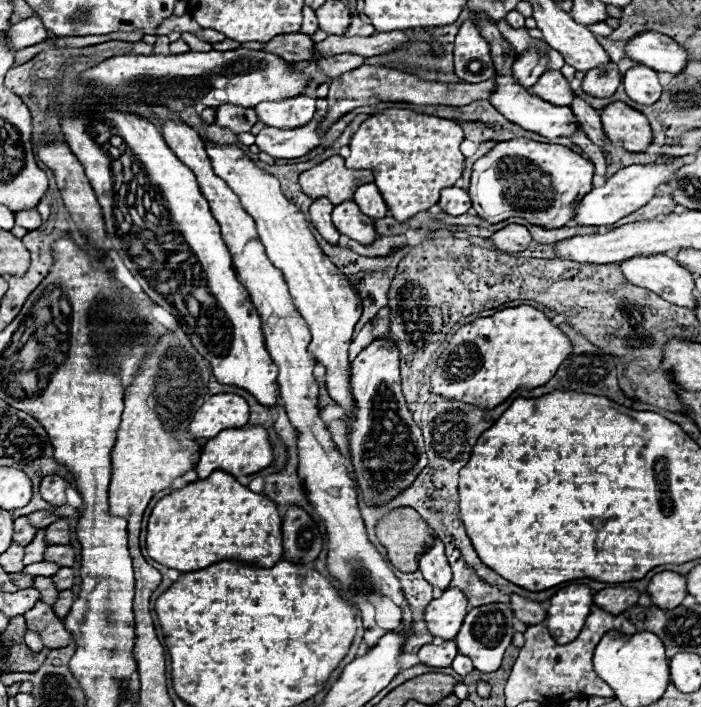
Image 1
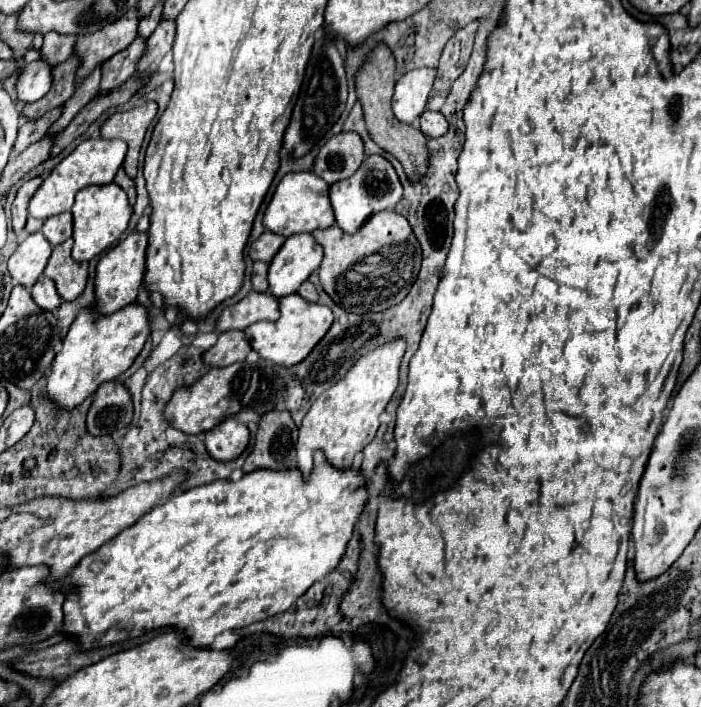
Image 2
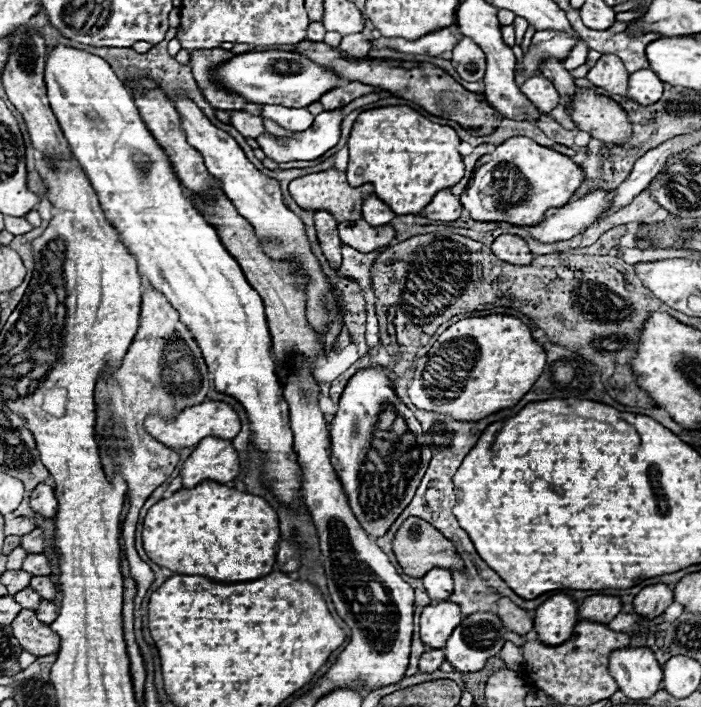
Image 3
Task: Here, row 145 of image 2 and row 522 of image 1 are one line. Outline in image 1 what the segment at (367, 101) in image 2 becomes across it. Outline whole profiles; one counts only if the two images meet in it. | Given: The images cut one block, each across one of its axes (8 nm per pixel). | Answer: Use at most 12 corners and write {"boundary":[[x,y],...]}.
{"boundary":[[408,506],[384,514],[376,536],[402,572],[418,570],[434,540]]}

